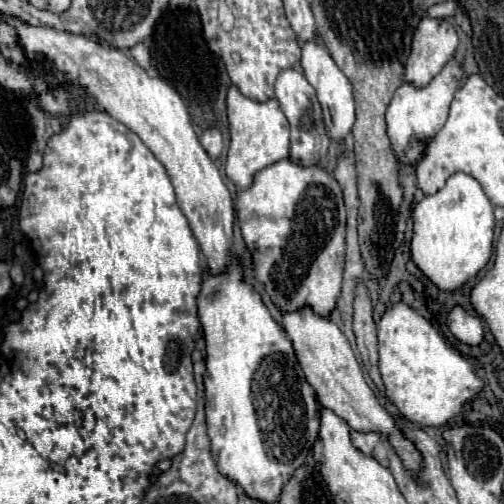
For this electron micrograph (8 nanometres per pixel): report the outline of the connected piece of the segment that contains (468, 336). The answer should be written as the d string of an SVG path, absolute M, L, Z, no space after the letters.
M455 306L447 316L447 326L451 334L469 346L477 346L483 342L483 322L477 314L469 314L463 306Z

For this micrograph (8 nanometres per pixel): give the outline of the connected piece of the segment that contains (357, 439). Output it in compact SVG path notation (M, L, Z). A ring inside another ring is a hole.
M351 432L351 442L355 448L359 448L363 454L371 454L373 448L379 444L379 434L377 432Z

